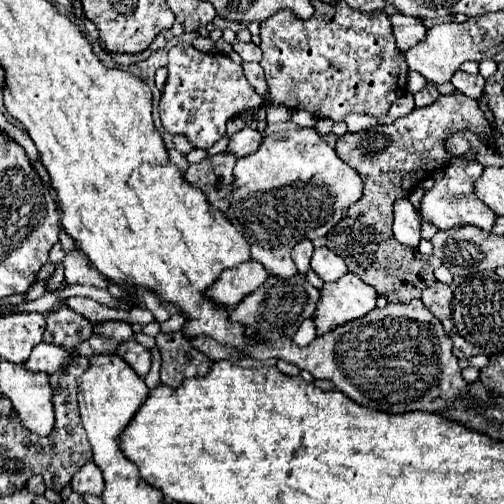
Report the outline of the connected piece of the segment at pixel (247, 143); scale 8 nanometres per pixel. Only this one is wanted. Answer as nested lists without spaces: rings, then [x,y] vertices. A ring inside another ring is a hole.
[[[246,126],[244,130],[230,136],[226,152],[232,152],[236,158],[248,156],[250,152],[256,152],[256,148],[260,146],[260,140],[262,140],[262,134],[258,130],[252,130]]]

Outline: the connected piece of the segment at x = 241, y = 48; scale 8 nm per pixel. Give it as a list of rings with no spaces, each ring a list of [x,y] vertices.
[[[236,40],[232,44],[232,48],[234,48],[234,52],[240,54],[240,58],[244,62],[260,62],[260,58],[262,58],[262,50],[254,42],[238,42]]]

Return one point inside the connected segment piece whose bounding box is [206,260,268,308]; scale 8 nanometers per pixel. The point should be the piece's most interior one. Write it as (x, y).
(233, 284)

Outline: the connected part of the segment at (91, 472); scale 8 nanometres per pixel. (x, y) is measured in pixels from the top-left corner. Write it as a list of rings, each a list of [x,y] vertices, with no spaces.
[[[88,462],[88,464],[84,464],[84,468],[80,468],[72,476],[70,484],[72,484],[74,492],[78,492],[78,494],[96,494],[96,496],[100,496],[102,488],[104,488],[104,478],[102,478],[100,468],[96,468],[94,462]]]

